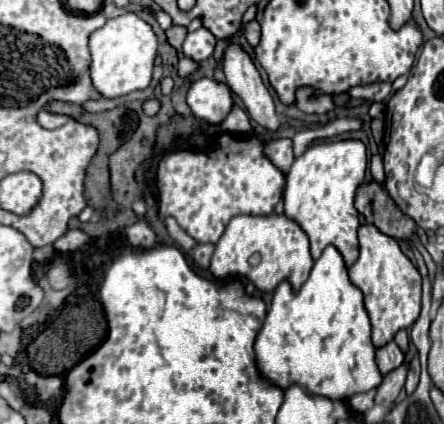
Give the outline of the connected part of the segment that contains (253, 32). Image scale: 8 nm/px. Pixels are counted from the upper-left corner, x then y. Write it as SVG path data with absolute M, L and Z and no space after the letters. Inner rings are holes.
M252 20L246 24L244 28L244 36L252 47L256 47L260 43L261 24L257 20Z

